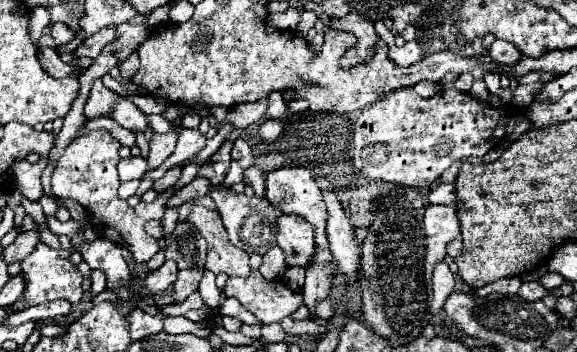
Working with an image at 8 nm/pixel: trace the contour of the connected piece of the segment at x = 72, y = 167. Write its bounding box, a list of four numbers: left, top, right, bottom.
[51,131,159,263]

